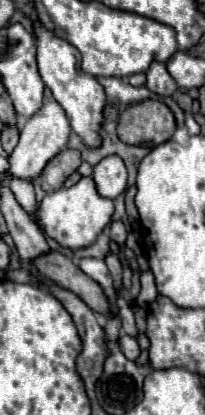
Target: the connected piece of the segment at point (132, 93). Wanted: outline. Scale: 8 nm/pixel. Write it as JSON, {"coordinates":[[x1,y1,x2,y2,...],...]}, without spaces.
{"coordinates":[[99,76,97,78,103,88,105,88,105,94,107,98,117,98,121,104,135,104,135,102,141,102,141,100,147,100,147,98,157,98,153,92,149,92,145,86,141,88,135,88,131,86,127,80,121,80,121,78,103,78]]}

